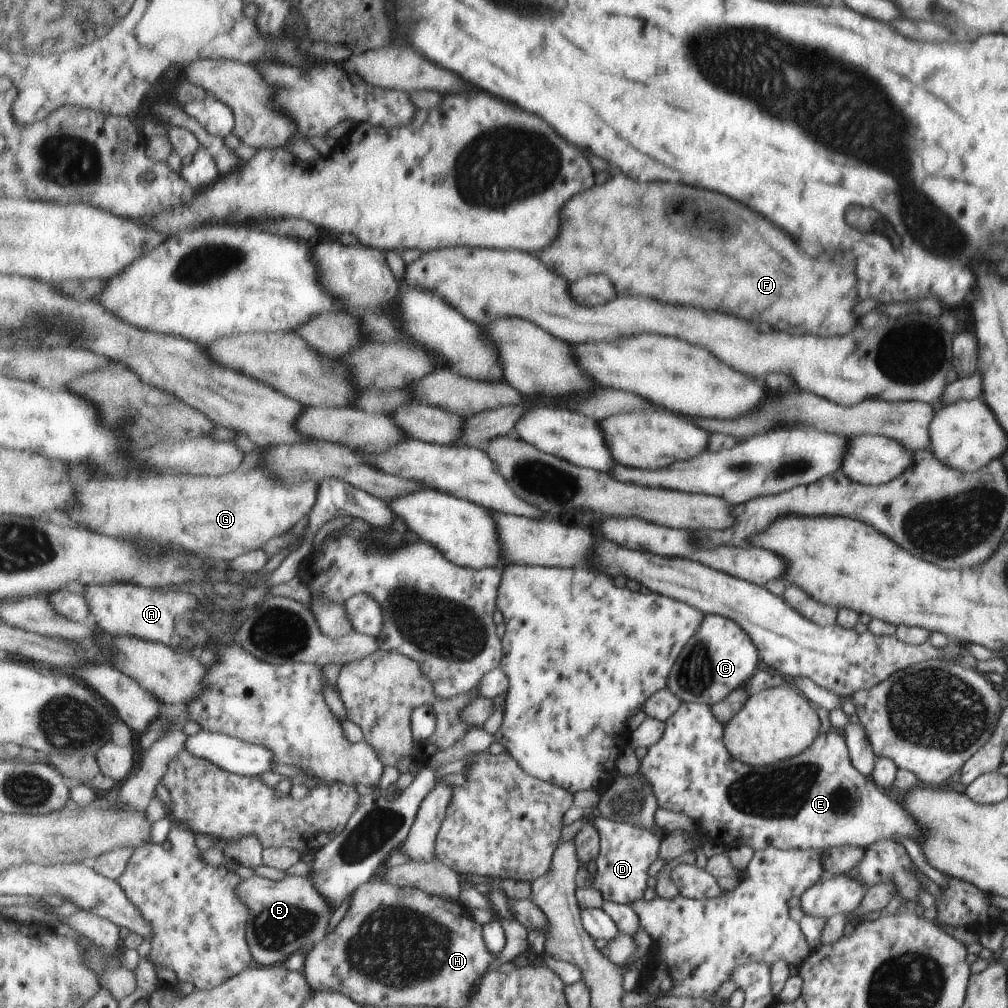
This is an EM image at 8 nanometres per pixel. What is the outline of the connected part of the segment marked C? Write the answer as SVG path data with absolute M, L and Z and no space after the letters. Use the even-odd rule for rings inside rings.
M704 613L700 630L678 657L670 675L668 690L679 696L681 703L714 705L727 699L733 691L744 687L755 675L758 666L758 650L746 632L736 621L716 614Z

